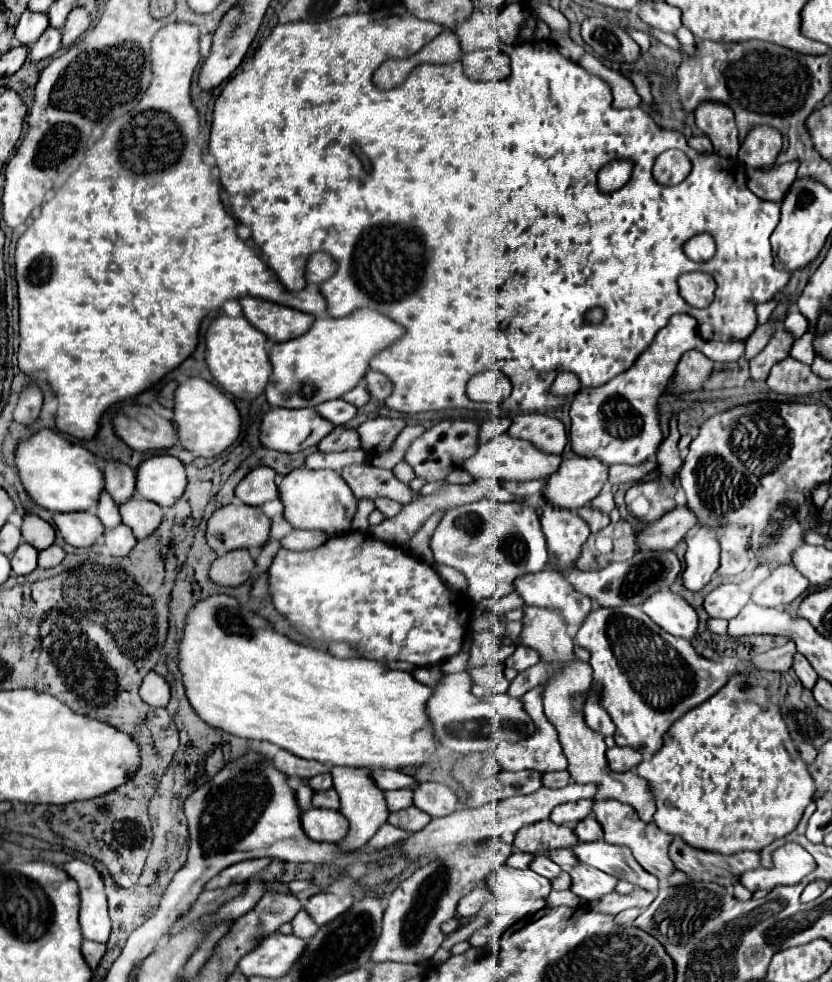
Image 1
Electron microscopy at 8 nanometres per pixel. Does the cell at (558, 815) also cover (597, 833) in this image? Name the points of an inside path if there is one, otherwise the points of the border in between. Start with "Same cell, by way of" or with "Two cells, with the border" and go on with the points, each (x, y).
Two cells, with the border (574, 829), (574, 827), (577, 826), (579, 822), (581, 822), (581, 820), (584, 820), (587, 816), (592, 815)

